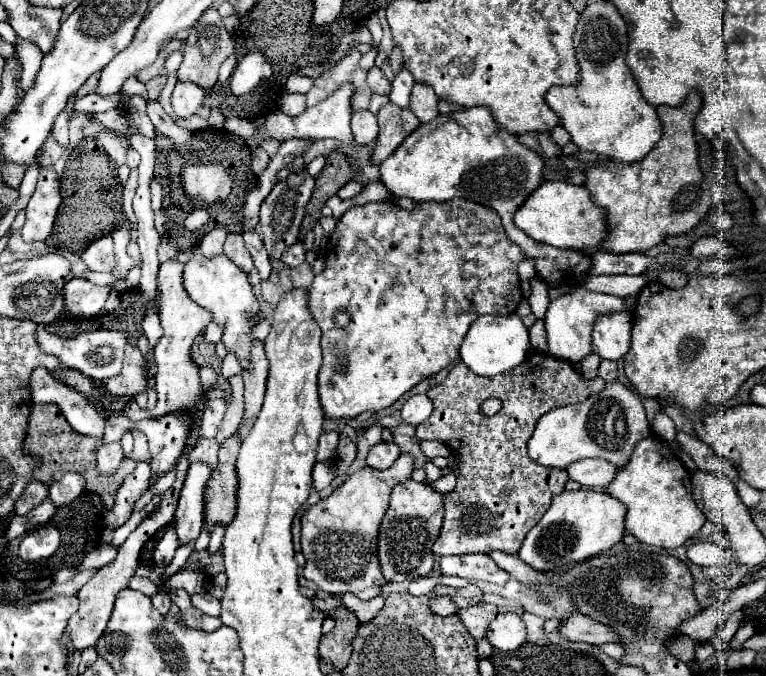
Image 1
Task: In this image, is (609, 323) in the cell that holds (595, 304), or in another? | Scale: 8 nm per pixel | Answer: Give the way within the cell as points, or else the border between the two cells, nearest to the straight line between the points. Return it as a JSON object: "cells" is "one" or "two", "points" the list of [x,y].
{"cells":"two","points":[[592,353],[591,335],[596,318],[607,313],[614,313],[615,311],[627,311]]}

